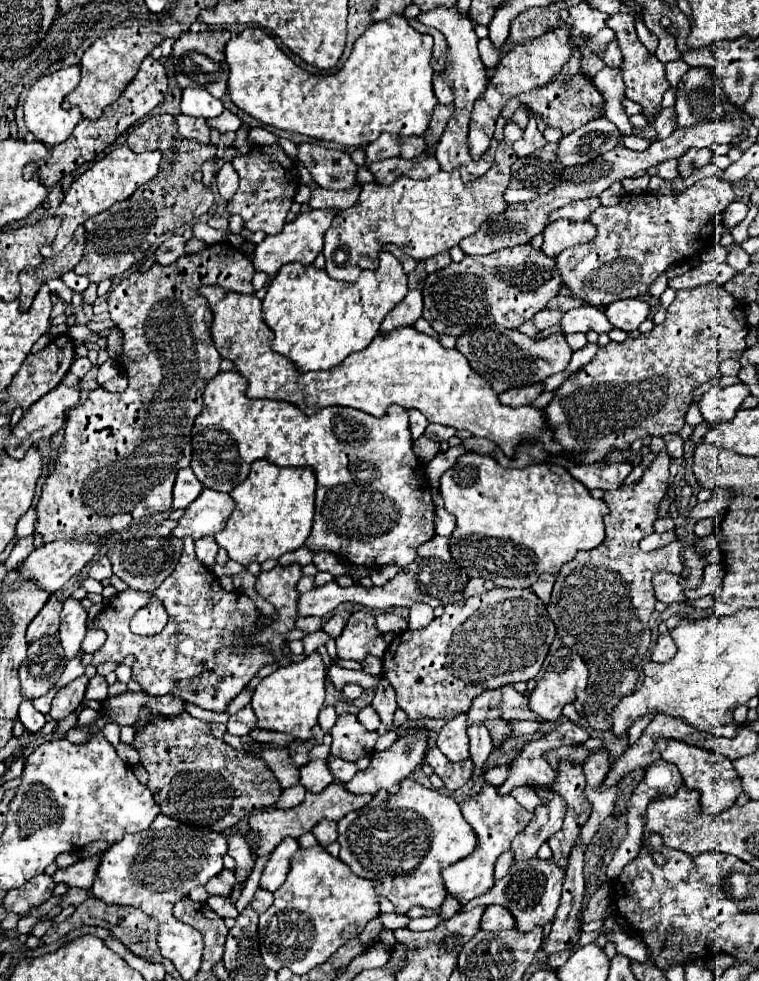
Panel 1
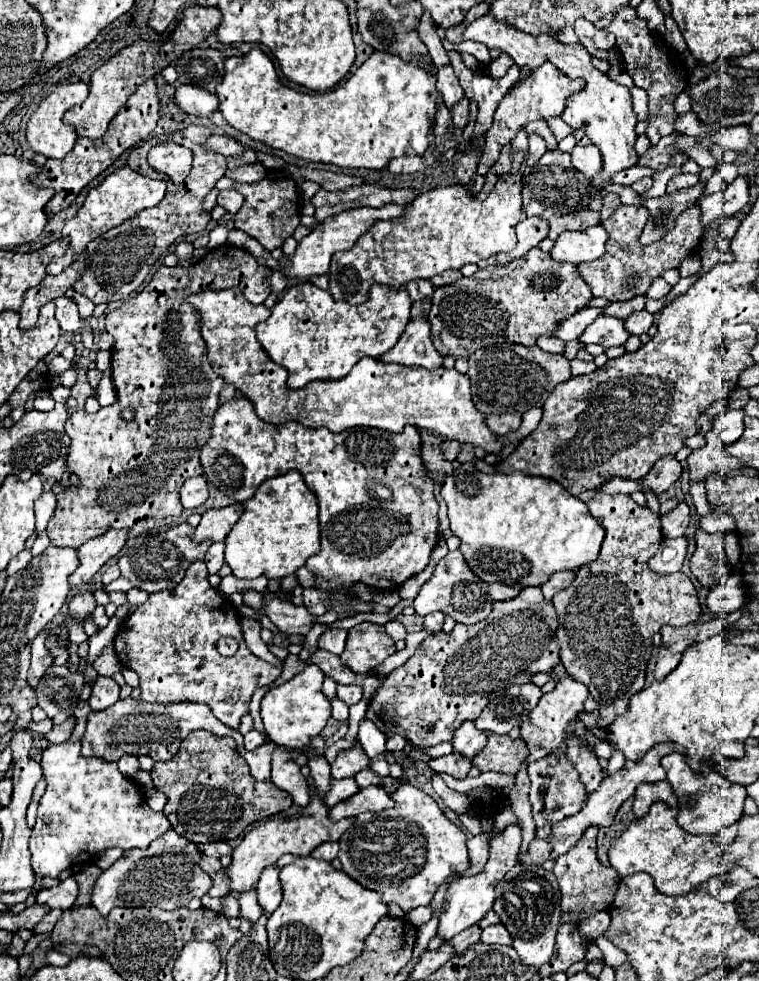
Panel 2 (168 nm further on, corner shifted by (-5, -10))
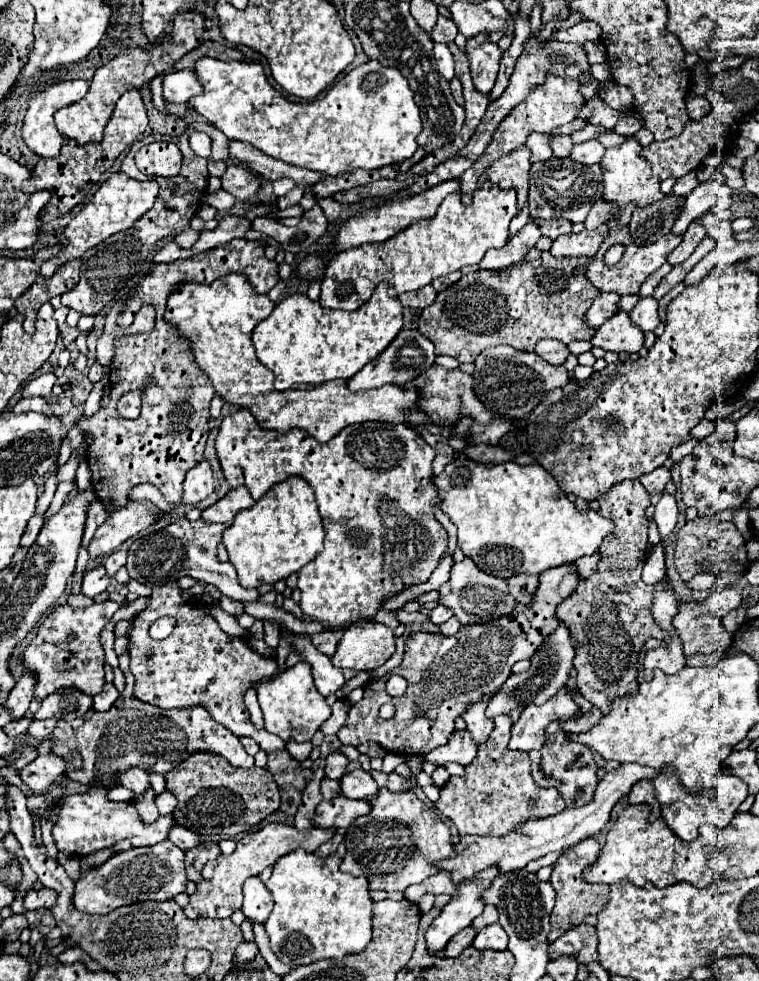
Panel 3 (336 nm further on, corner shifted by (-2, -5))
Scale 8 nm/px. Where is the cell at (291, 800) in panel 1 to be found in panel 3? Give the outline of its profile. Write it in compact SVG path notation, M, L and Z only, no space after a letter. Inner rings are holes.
M167 582L163 586L155 586L153 588L153 594L149 596L149 606L139 612L133 620L133 630L129 634L129 656L131 656L131 674L135 676L135 690L133 690L133 696L137 700L143 700L143 702L149 702L153 706L159 706L159 708L187 708L187 706L203 706L211 718L219 724L223 724L225 728L229 728L237 738L243 738L243 736L249 736L253 740L257 740L257 744L265 750L265 752L271 752L271 750L283 750L285 748L285 742L281 738L277 738L275 734L269 734L267 730L257 730L253 726L253 722L249 720L249 712L243 704L243 696L249 688L249 684L253 680L261 680L265 676L271 676L275 670L277 670L277 662L275 658L265 658L261 654L257 654L249 642L245 638L239 638L239 636L229 636L225 634L219 624L215 622L215 618L211 616L205 616L203 614L205 606L199 604L199 602L193 602L187 604L183 598L181 598L181 590L177 586L177 582ZM161 616L173 616L177 620L171 636L167 636L165 640L153 640L149 636L149 626L161 618ZM153 650L155 654L151 658L147 658L147 652Z

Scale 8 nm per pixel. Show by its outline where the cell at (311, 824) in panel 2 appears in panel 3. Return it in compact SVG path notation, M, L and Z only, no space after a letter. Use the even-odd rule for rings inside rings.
M267 824L265 828L261 828L257 832L245 834L245 838L241 838L237 842L237 848L231 856L219 854L215 860L205 864L205 868L201 872L203 880L197 882L197 892L191 894L189 904L183 906L183 912L191 920L195 920L195 918L229 918L235 910L241 908L241 902L243 902L241 888L249 876L259 876L267 866L273 866L281 856L285 856L301 846L307 852L315 852L317 846L327 842L331 836L333 836L333 830L323 830L323 828L311 826L309 830L301 832L295 826L287 826L287 824Z

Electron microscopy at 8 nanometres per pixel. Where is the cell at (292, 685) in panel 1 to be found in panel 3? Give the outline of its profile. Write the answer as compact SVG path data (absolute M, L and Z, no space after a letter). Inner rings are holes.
M297 662L287 668L277 678L271 678L265 684L257 686L257 700L265 716L265 730L277 734L281 740L293 738L295 742L309 742L321 724L331 716L331 708L325 698L315 690L311 678L311 666L307 662Z

